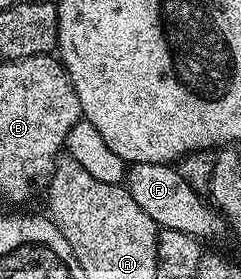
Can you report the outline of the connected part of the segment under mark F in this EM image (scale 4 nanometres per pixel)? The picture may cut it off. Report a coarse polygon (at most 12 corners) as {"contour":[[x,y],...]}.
{"contour":[[137,163],[125,188],[160,229],[200,239],[222,216],[174,164]]}

